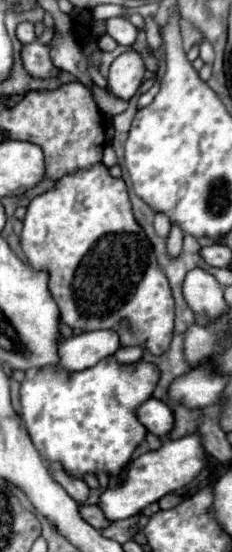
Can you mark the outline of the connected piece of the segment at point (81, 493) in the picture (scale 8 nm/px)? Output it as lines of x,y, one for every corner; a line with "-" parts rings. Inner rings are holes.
50,463
50,473
54,475
54,479
68,491
68,495
72,499
76,499
76,503
86,503
88,495
90,495
90,489
88,485
82,481
82,479
74,479
70,477
58,463

